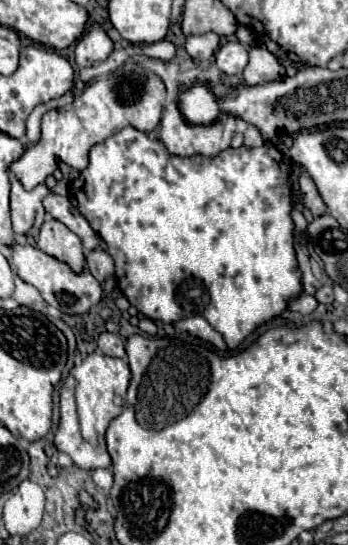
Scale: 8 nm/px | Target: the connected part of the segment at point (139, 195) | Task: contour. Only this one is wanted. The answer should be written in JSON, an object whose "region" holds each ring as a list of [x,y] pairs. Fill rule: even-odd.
{"region":[[[123,127],[103,143],[97,143],[89,151],[89,165],[79,173],[79,183],[81,191],[75,191],[75,183],[71,185],[71,193],[77,199],[81,215],[89,221],[95,233],[107,243],[107,251],[115,261],[115,279],[121,289],[121,293],[129,299],[133,307],[137,307],[143,315],[151,319],[159,319],[163,323],[173,323],[179,319],[187,319],[191,315],[201,315],[205,317],[225,339],[227,349],[217,349],[219,351],[234,350],[249,333],[255,331],[257,325],[269,321],[271,317],[279,315],[285,311],[287,303],[291,297],[297,297],[301,293],[301,271],[297,267],[297,257],[293,251],[293,219],[291,219],[291,161],[271,143],[265,143],[261,147],[251,147],[247,149],[241,145],[239,149],[225,149],[219,155],[205,157],[205,155],[191,155],[191,157],[179,157],[171,155],[167,147],[159,139],[149,139],[145,131],[139,131],[135,127]]]}

